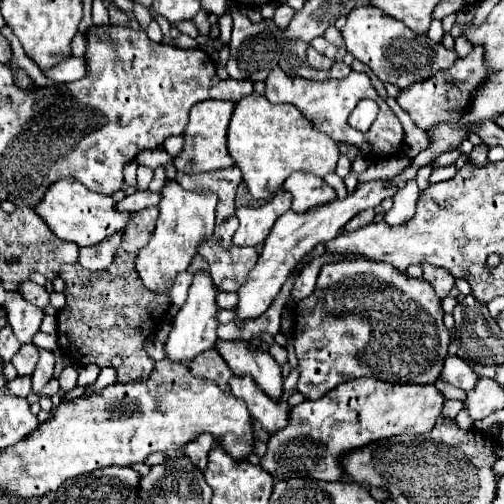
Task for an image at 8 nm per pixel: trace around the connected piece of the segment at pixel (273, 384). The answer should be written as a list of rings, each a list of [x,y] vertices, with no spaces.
[[[217,341],[215,349],[237,377],[253,377],[255,383],[273,399],[283,395],[281,367],[269,353],[257,349],[249,341]]]

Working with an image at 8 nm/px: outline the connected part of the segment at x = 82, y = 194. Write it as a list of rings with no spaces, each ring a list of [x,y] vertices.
[[[59,179],[57,183],[51,185],[51,191],[47,191],[45,197],[35,205],[35,213],[47,223],[47,227],[59,239],[73,241],[79,247],[89,247],[103,241],[111,233],[125,229],[127,219],[131,215],[123,215],[113,207],[115,207],[115,201],[109,195],[87,191],[87,187],[83,187],[75,179]]]

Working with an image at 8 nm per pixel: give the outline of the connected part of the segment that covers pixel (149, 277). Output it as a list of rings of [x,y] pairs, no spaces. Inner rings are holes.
[[[175,181],[165,183],[165,187],[159,191],[159,217],[155,223],[155,229],[151,233],[151,239],[145,247],[137,251],[137,271],[145,283],[147,289],[165,293],[169,291],[175,275],[179,271],[185,271],[197,253],[197,247],[203,239],[209,239],[215,227],[215,207],[217,207],[217,195],[215,193],[203,193],[203,191],[187,191]]]

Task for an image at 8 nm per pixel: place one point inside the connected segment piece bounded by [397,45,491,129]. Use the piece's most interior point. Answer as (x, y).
(444, 97)

